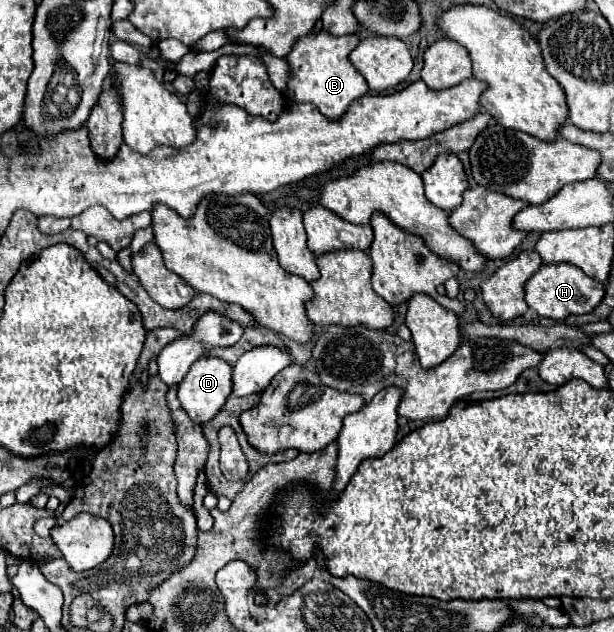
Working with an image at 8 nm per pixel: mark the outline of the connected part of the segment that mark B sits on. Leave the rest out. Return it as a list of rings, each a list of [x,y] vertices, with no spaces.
[[[326,30],[310,32],[308,36],[296,40],[292,52],[284,58],[290,66],[288,90],[294,94],[296,102],[312,102],[322,114],[326,114],[326,118],[336,120],[346,112],[352,100],[364,96],[368,92],[368,84],[348,62],[348,54],[358,42],[356,34],[334,38],[334,34],[326,34]]]

